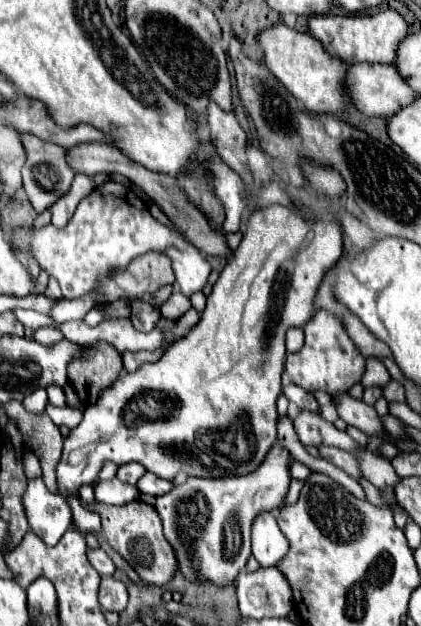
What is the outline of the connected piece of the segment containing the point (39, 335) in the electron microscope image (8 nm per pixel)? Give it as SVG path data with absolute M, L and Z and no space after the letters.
M39 327L37 331L35 331L35 337L33 337L39 345L43 345L43 347L55 347L57 343L59 343L59 331L57 329L53 329L53 327Z

